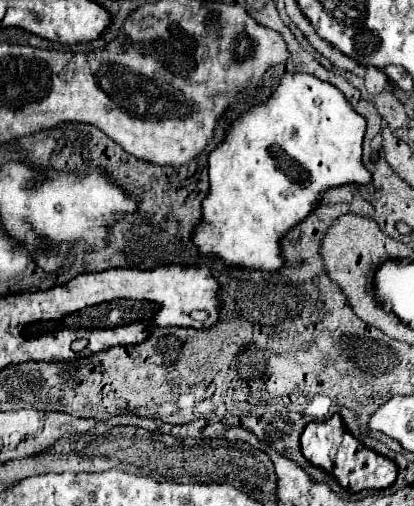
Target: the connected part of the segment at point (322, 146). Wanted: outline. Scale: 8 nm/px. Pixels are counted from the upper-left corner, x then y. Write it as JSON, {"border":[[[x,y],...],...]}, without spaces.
{"border":[[[285,74],[281,84],[275,88],[275,94],[273,98],[263,104],[263,106],[253,106],[243,118],[235,120],[225,142],[215,148],[209,156],[209,194],[207,198],[203,200],[203,222],[197,226],[195,230],[195,236],[193,236],[193,242],[199,246],[199,250],[203,254],[213,254],[213,256],[219,256],[225,264],[229,262],[245,262],[247,268],[261,268],[261,270],[277,270],[281,268],[281,254],[279,254],[279,238],[289,230],[293,228],[293,224],[301,222],[313,208],[313,204],[319,202],[319,194],[327,188],[333,188],[333,186],[341,186],[341,184],[349,184],[349,182],[357,182],[357,184],[365,184],[369,182],[371,174],[367,172],[367,168],[363,166],[361,162],[361,142],[363,142],[363,132],[365,132],[365,120],[355,114],[355,110],[351,108],[351,104],[343,98],[343,94],[327,84],[327,82],[321,82],[317,80],[315,76],[309,76],[309,74]]]}

